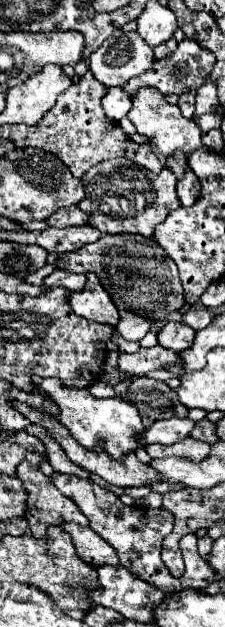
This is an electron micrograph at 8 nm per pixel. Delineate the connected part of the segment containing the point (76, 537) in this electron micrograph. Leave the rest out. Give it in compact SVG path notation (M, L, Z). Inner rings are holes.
M63 522L61 526L71 536L75 552L83 562L87 562L91 566L119 564L115 550L103 538L99 538L91 528L79 526L79 524L73 524L73 522L69 522L69 524Z

